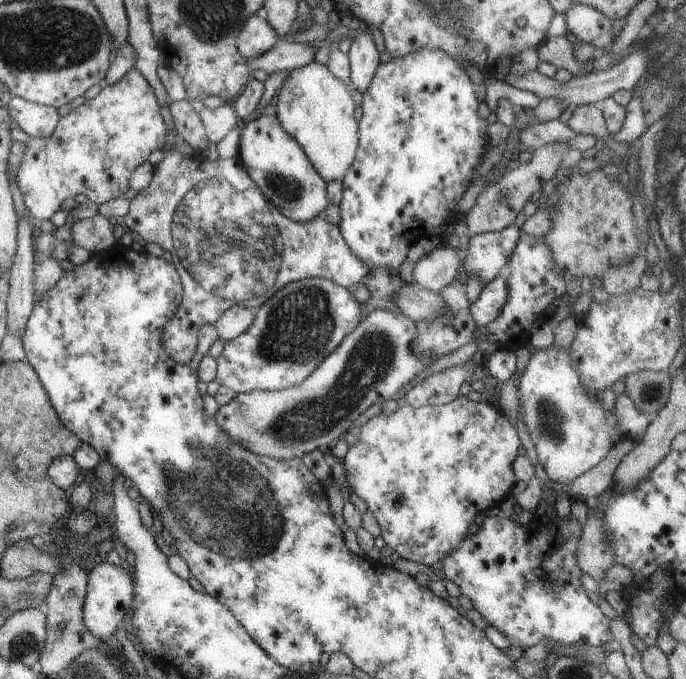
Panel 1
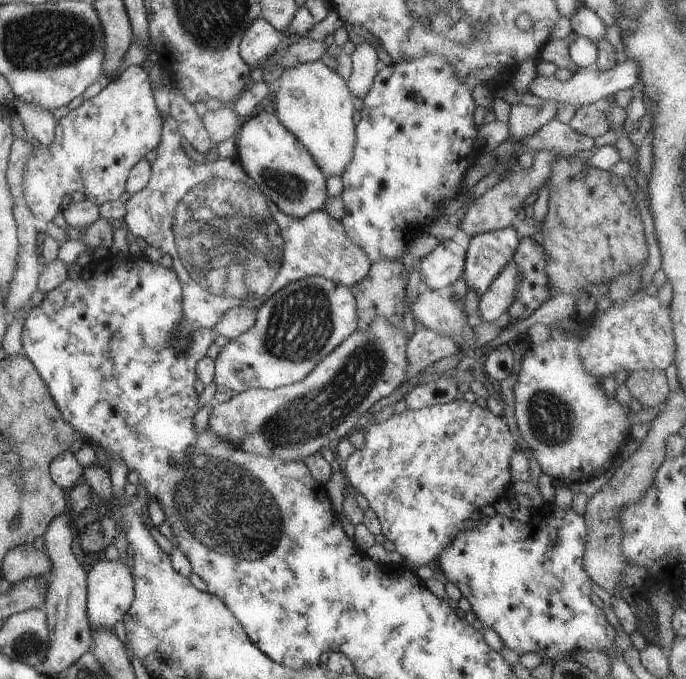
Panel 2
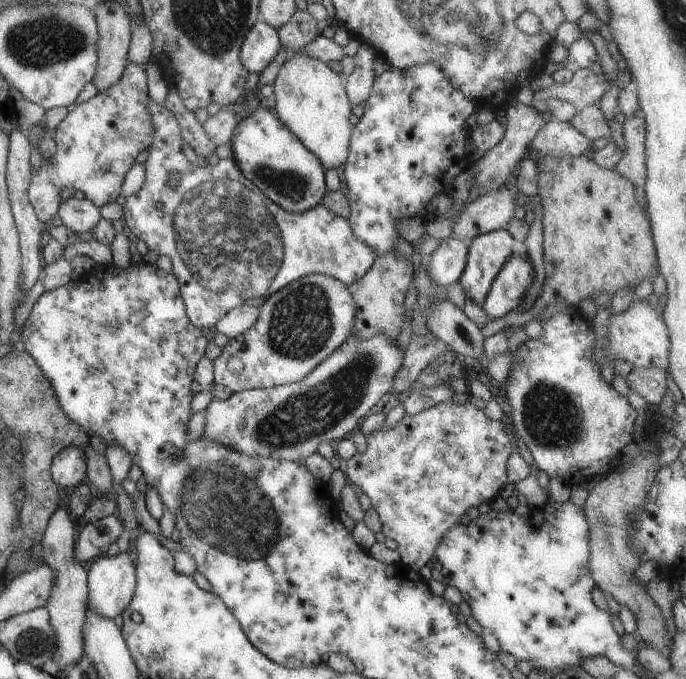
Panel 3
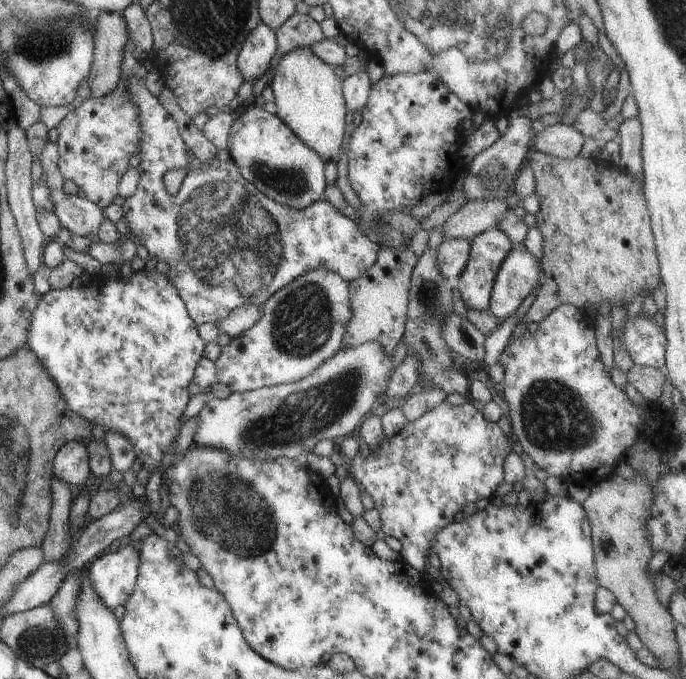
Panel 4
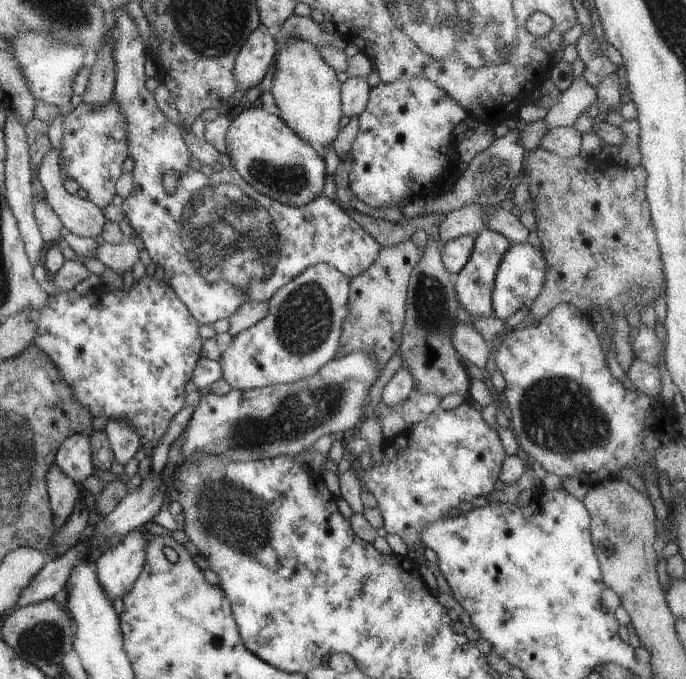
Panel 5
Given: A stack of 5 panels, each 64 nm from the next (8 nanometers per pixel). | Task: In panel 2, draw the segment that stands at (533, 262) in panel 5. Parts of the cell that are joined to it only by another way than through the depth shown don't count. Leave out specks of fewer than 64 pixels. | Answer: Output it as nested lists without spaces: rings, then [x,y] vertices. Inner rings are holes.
[[[509,259],[491,281],[489,288],[480,296],[477,322],[491,322],[506,312],[516,295],[516,282],[518,281],[516,274],[519,272],[513,259]]]

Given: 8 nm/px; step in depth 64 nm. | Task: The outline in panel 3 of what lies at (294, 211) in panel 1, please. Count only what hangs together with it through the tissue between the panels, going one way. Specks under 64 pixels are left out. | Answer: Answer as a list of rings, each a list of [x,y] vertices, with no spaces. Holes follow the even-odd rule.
[[[257,107],[239,121],[232,138],[232,158],[241,174],[271,202],[290,213],[300,213],[320,202],[326,191],[320,160],[275,116]]]

